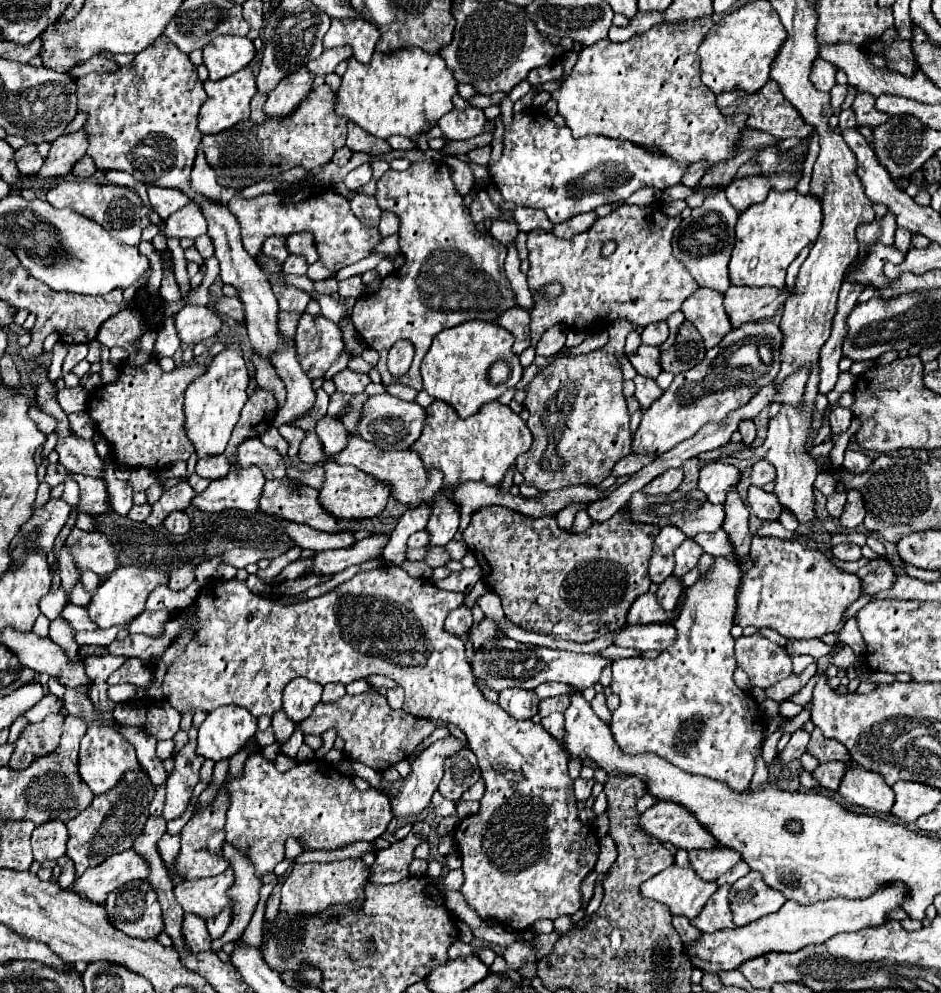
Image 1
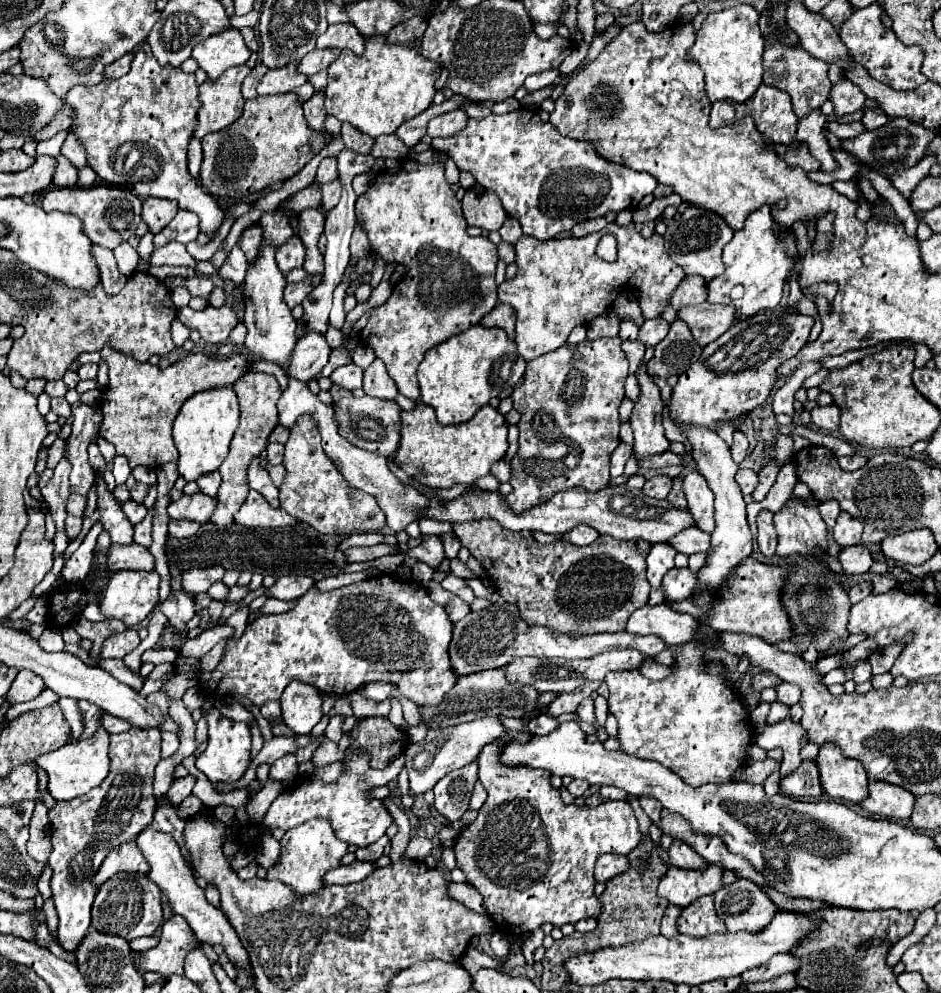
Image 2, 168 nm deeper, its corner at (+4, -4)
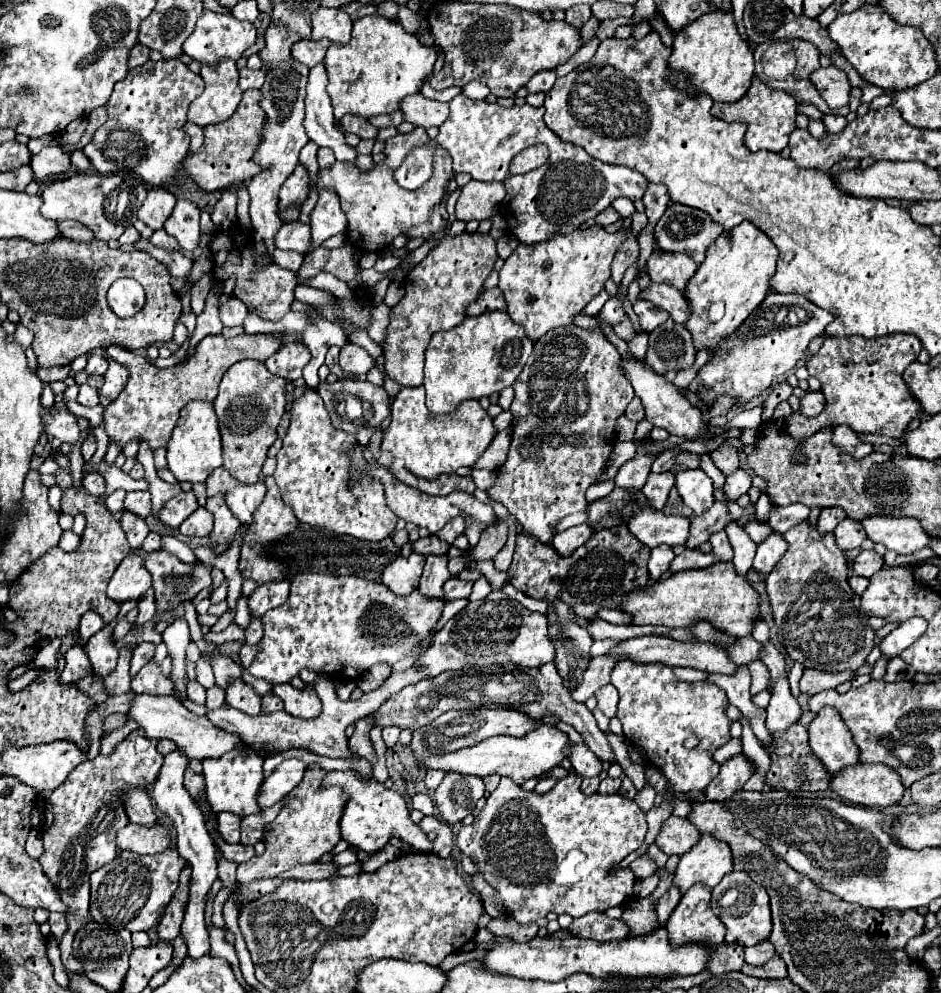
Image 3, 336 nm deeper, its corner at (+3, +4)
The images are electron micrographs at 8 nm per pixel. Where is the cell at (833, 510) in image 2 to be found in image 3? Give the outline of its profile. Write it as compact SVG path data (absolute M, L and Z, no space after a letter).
M825 507L821 511L821 515L819 515L819 525L817 525L819 527L819 533L833 531L841 519L845 519L843 509L839 509L839 507Z

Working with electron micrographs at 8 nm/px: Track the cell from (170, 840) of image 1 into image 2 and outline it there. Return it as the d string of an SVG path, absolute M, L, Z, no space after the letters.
M146 827L146 829L138 835L136 843L138 843L138 847L142 849L144 857L148 859L148 863L150 863L148 879L154 881L154 883L162 889L162 893L168 897L168 901L170 901L174 913L182 915L182 917L188 921L188 925L192 927L196 939L202 941L202 943L210 943L210 945L220 943L234 965L242 965L248 973L252 973L250 961L248 961L248 953L246 953L246 949L242 947L242 943L240 943L240 939L238 939L234 927L228 923L226 915L224 915L220 909L212 907L212 905L206 901L204 889L200 889L200 887L196 885L194 873L192 873L192 869L186 865L186 861L182 859L182 853L178 851L176 841L170 839L170 835L162 833L162 831L156 831L154 827Z

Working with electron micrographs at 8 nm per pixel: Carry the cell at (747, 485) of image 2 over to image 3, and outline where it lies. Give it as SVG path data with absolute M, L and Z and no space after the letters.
M737 469L731 475L727 475L727 481L725 481L723 491L725 491L727 499L733 499L735 501L743 493L747 493L749 487L751 487L751 475L745 469Z

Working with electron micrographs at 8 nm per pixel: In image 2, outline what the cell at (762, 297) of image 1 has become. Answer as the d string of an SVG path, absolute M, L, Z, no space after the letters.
M712 303L682 307L678 309L678 319L682 319L690 327L700 347L706 347L708 343L716 341L726 329L730 329L736 323L734 307Z

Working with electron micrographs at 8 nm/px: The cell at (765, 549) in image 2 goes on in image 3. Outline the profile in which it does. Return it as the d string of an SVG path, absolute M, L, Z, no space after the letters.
M771 529L771 535L757 545L757 555L755 555L753 567L767 575L785 551L787 551L787 543L783 541L783 535L779 531Z

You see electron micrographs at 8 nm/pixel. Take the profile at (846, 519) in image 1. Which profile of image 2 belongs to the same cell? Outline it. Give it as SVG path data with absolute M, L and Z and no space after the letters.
M842 511L836 521L836 527L832 529L832 535L840 547L858 545L860 537L862 537L862 523Z

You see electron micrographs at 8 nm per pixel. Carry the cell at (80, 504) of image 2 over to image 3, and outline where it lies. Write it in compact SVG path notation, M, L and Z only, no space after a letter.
M87 473L83 477L83 489L85 489L87 495L101 497L103 491L105 491L105 479L103 479L103 475L99 475L99 473Z

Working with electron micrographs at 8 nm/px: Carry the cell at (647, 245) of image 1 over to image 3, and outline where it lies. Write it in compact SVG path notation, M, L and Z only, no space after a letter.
M593 225L571 235L555 235L547 243L519 243L499 271L499 289L505 295L509 317L525 329L533 343L555 327L571 325L573 317L603 291L605 281L611 277L613 255L629 237L637 237L631 227L607 233L601 225Z

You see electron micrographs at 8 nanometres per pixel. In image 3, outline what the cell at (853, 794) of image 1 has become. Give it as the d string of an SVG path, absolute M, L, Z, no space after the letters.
M825 707L825 711L817 713L809 725L809 745L829 777L859 765L859 747L853 743L851 733L833 707Z

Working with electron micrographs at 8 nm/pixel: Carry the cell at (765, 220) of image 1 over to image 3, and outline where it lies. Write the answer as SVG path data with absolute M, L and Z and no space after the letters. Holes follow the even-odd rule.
M743 221L729 233L723 233L711 245L711 251L707 251L707 259L699 265L695 279L691 279L685 291L693 311L685 327L691 331L697 351L703 347L709 347L711 351L711 347L715 347L715 343L723 335L735 331L747 319L747 315L759 307L759 303L771 289L769 283L777 271L777 255L779 251L771 243L771 239L749 221ZM715 301L725 303L725 315L717 323L709 321L709 307Z

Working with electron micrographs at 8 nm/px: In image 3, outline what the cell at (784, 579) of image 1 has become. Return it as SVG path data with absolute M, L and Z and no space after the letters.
M717 561L705 569L691 569L675 573L661 583L651 583L643 591L635 591L621 609L633 615L633 625L665 625L665 627L687 627L693 619L707 619L711 625L731 635L747 637L753 633L755 621L759 619L761 599L753 583L735 571L731 561Z

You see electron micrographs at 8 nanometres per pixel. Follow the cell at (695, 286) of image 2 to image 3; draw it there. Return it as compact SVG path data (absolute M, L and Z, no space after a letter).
M653 253L647 263L647 269L649 269L649 277L653 283L667 283L667 285L677 287L679 291L685 291L687 283L691 281L699 265L687 255Z

